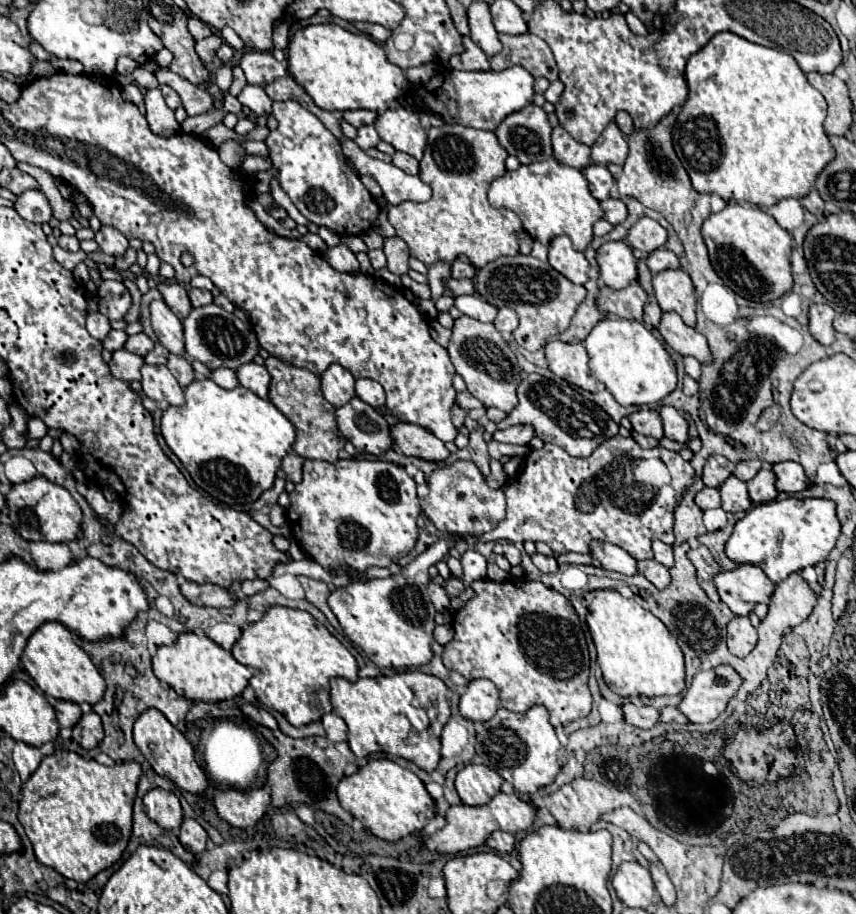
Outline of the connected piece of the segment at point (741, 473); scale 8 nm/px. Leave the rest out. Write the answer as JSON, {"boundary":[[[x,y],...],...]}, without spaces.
{"boundary":[[[741,460],[741,462],[735,464],[733,476],[739,478],[739,480],[751,480],[757,474],[759,468],[761,468],[759,460]]]}

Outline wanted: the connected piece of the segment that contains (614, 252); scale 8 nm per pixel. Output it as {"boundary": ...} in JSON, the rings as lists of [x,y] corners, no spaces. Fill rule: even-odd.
{"boundary":[[[605,242],[597,250],[599,280],[609,288],[629,286],[637,278],[633,250],[627,242]]]}

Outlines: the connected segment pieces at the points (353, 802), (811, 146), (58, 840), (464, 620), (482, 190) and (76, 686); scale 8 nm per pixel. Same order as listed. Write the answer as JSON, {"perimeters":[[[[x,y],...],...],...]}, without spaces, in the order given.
{"perimeters":[[[[387,758],[369,760],[355,774],[345,776],[337,784],[337,798],[345,810],[361,820],[367,832],[383,840],[399,840],[419,832],[435,816],[435,802],[427,794],[425,784],[411,770]]],[[[719,32],[689,58],[685,80],[689,94],[673,126],[673,146],[697,192],[769,208],[781,198],[803,198],[823,166],[835,156],[823,130],[827,102],[807,82],[791,54],[753,44],[733,32]]],[[[55,750],[51,756],[45,756],[39,768],[23,784],[23,798],[19,804],[19,822],[33,844],[37,860],[75,882],[87,882],[97,872],[117,862],[131,836],[131,814],[139,776],[139,762],[119,762],[105,766],[69,750]]],[[[475,580],[471,590],[473,596],[453,618],[455,638],[443,648],[443,664],[449,670],[461,672],[467,680],[491,680],[499,690],[503,708],[507,710],[525,712],[533,704],[543,704],[549,710],[553,726],[587,716],[591,712],[591,692],[587,688],[589,652],[571,602],[563,594],[547,588],[537,580],[525,580],[525,586],[515,586],[511,582],[499,584],[493,580]]],[[[443,124],[439,128],[429,128],[429,140],[425,146],[423,160],[419,162],[419,178],[427,182],[433,190],[433,196],[427,202],[415,204],[411,200],[401,202],[397,206],[387,206],[387,216],[391,226],[397,230],[397,236],[403,238],[409,246],[409,254],[417,260],[423,260],[425,266],[433,266],[435,260],[453,262],[459,254],[465,254],[475,268],[483,268],[499,256],[515,256],[519,254],[519,242],[515,232],[521,230],[521,222],[515,212],[507,208],[493,208],[487,202],[487,190],[493,178],[503,176],[507,152],[497,142],[493,132],[461,126],[461,124]]],[[[45,622],[31,634],[21,654],[21,666],[31,674],[35,684],[47,696],[53,696],[59,700],[71,700],[77,704],[81,702],[95,704],[101,700],[105,692],[103,676],[91,662],[89,654],[75,644],[71,630],[61,622]]]]}

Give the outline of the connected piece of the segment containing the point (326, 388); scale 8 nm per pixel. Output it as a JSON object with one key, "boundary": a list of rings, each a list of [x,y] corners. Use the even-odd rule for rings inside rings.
{"boundary":[[[331,364],[321,376],[321,392],[325,400],[329,400],[333,406],[343,406],[355,396],[355,378],[349,370],[345,370],[339,364]]]}

